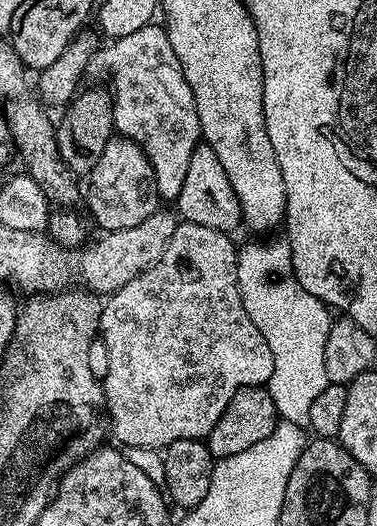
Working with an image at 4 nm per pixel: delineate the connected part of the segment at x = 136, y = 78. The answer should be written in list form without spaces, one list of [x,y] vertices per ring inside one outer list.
[[[150,24],[129,36],[114,38],[107,45],[110,46],[102,45],[93,55],[92,65],[109,74],[108,85],[113,96],[113,129],[120,137],[129,138],[143,148],[157,181],[158,195],[162,199],[175,200],[179,192],[183,192],[183,179],[187,177],[187,168],[191,165],[191,154],[197,146],[202,145],[203,139],[195,96],[191,92],[191,84],[187,84],[187,76],[183,76],[175,48],[171,48],[169,31],[164,25]]]

